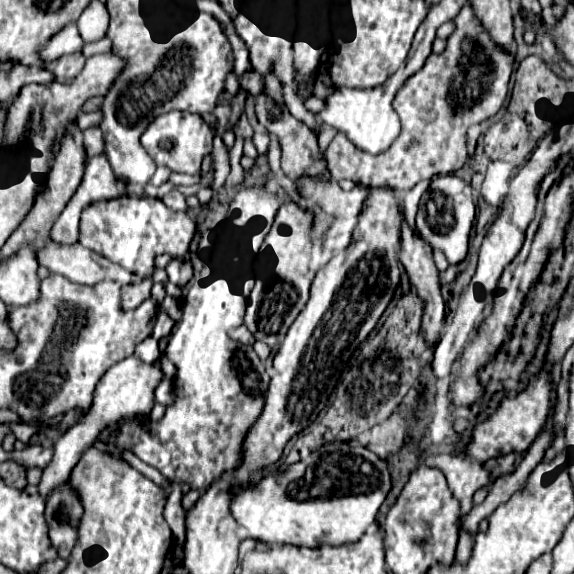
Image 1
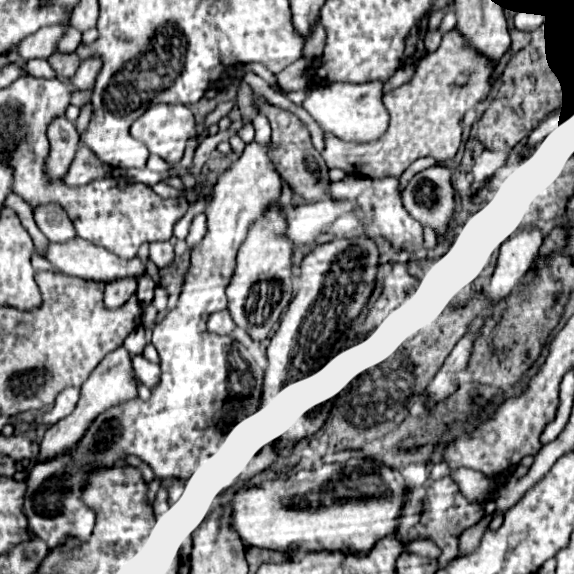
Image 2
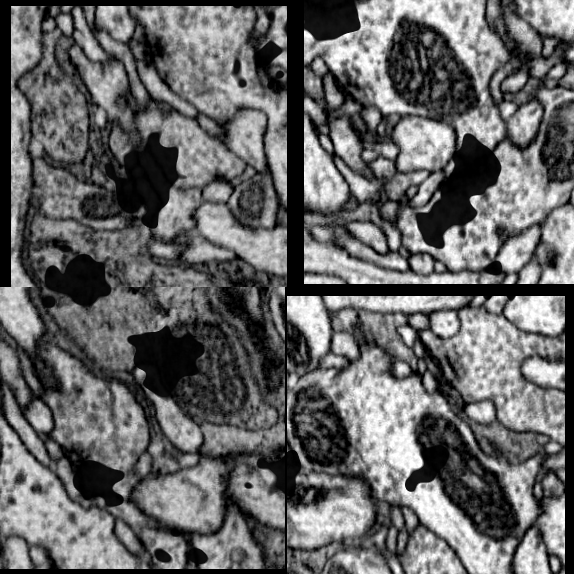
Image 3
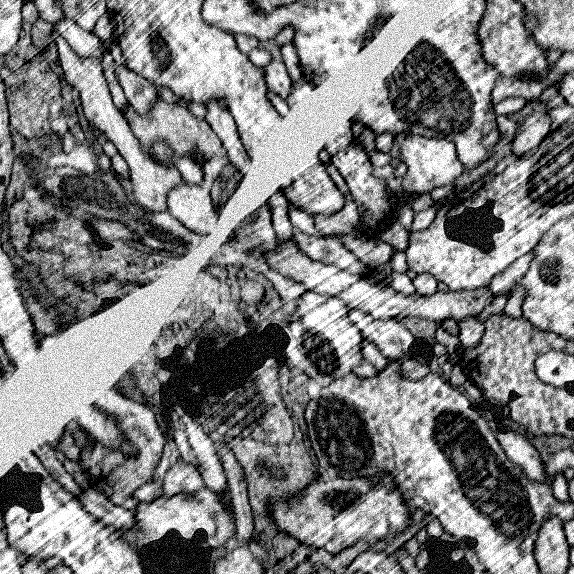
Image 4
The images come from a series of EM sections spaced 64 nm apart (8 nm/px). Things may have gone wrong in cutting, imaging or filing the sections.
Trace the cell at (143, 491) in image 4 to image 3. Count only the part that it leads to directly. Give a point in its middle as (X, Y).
(143, 468)

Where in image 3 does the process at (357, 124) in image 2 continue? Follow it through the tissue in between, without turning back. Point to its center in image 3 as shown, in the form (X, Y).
(244, 133)

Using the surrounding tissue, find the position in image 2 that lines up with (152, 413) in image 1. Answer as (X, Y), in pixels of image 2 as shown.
(142, 403)

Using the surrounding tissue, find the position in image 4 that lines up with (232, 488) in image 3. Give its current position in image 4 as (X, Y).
(247, 506)

